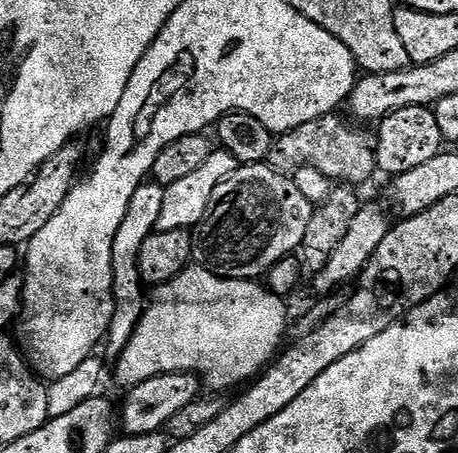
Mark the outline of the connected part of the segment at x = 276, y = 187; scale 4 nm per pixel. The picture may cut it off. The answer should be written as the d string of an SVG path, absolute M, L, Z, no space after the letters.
M251 163L249 165L239 166L232 177L228 177L218 186L214 194L214 202L210 205L210 212L200 224L200 232L202 231L202 243L200 239L200 251L206 254L205 262L208 264L209 270L216 271L218 274L224 276L226 279L253 279L257 280L259 277L265 276L279 263L282 259L291 258L295 254L294 250L297 247L301 248L306 241L306 234L308 233L308 223L310 218L314 215L315 204L308 201L308 197L304 197L304 193L300 193L300 189L296 189L293 178L289 174L275 171L273 167L266 163Z

